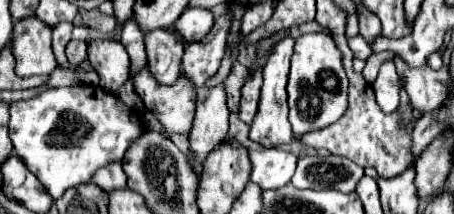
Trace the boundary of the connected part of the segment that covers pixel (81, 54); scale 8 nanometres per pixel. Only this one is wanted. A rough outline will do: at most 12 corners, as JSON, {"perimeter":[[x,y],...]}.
{"perimeter":[[79,40],[67,44],[67,60],[73,66],[87,58],[87,44]]}

